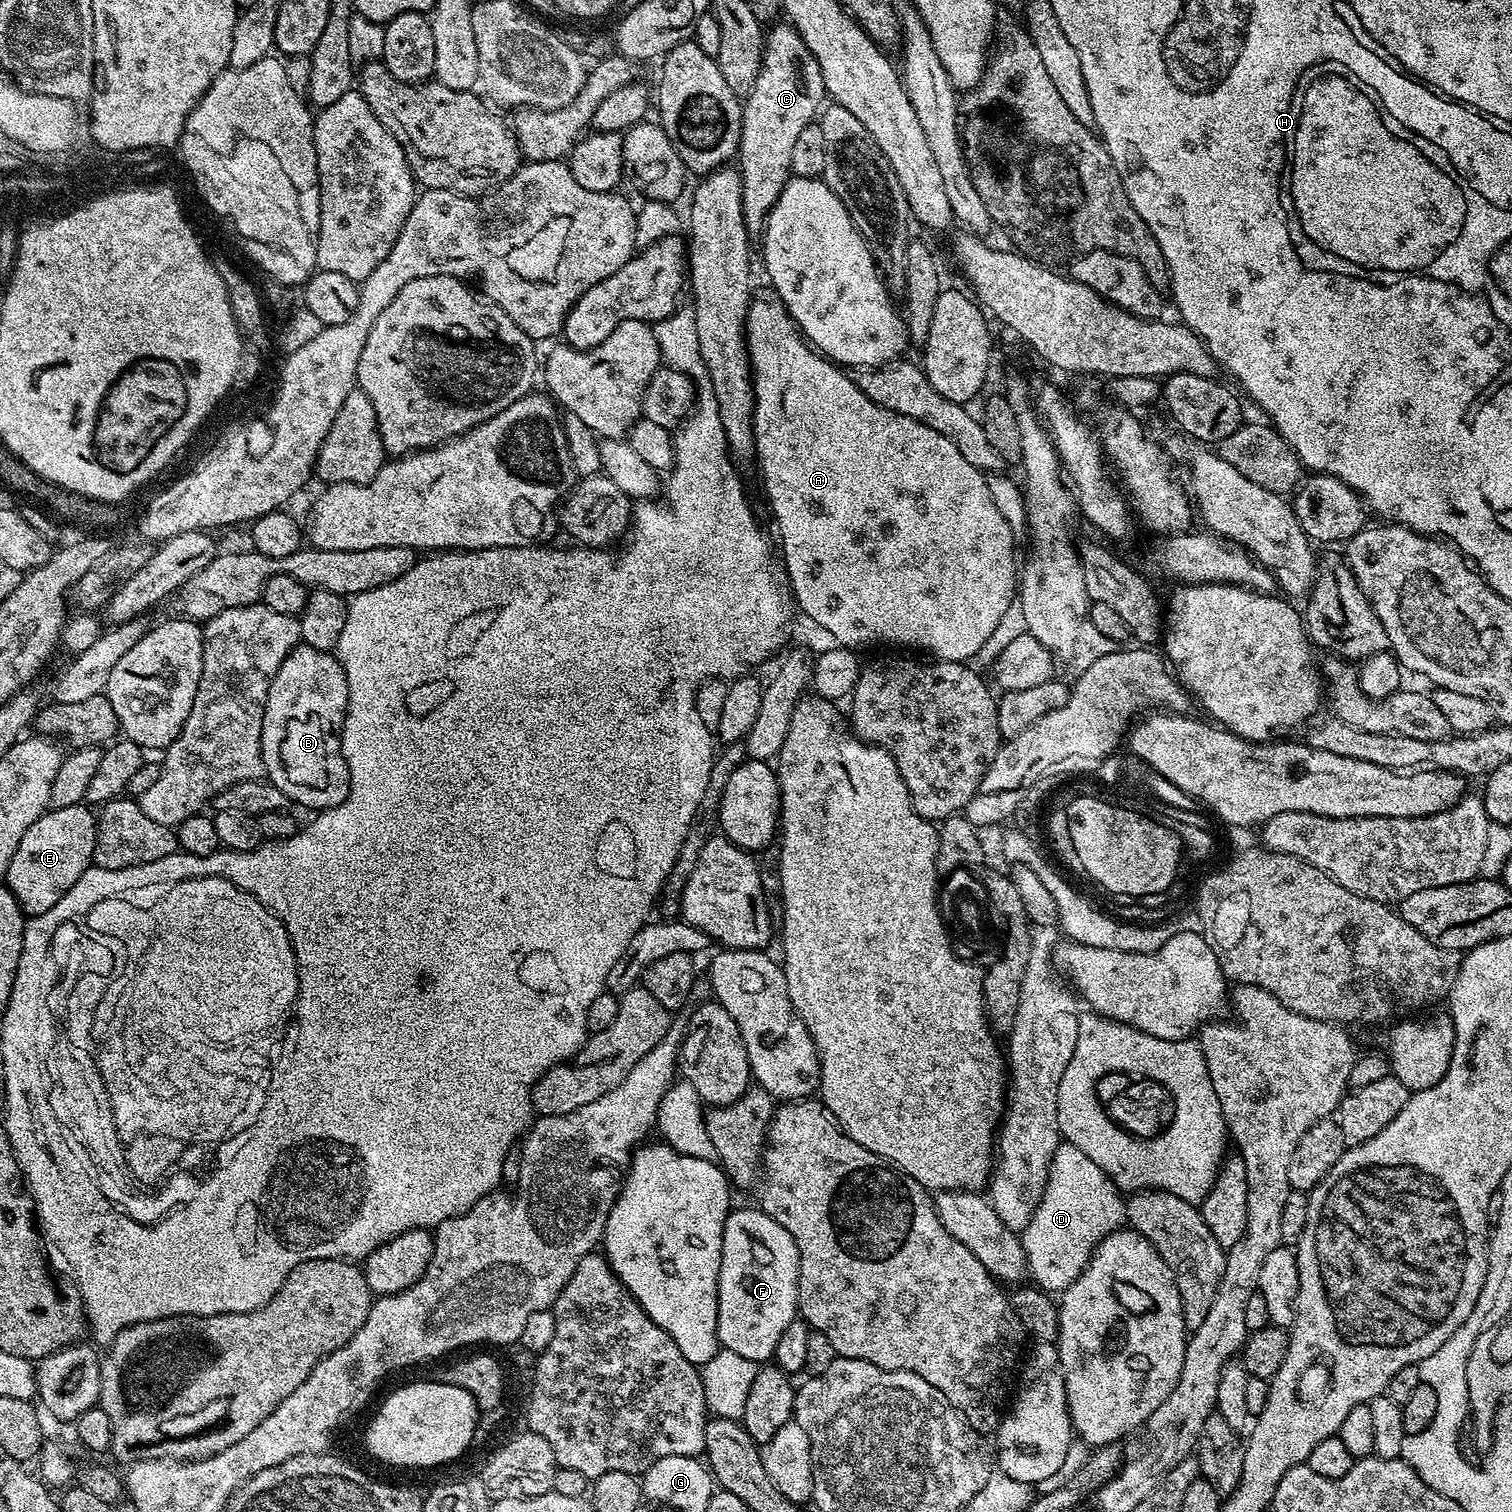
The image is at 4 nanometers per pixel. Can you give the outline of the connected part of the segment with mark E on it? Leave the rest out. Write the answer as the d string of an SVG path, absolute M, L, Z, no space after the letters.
M83 803L45 811L34 826L22 834L22 842L18 842L14 858L10 858L6 887L20 903L25 917L46 914L46 910L50 910L50 906L54 906L54 902L58 902L58 898L82 878L92 864L95 837L96 816L93 809Z

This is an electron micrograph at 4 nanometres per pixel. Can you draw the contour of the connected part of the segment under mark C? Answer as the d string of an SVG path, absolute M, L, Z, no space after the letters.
M777 23L771 29L773 32L767 33L760 73L752 91L743 101L740 117L738 171L742 178L744 221L752 238L763 233L772 207L788 185L792 176L790 158L796 139L808 124L817 119L825 103L823 100L826 100L822 70L818 70L818 62L810 52L810 46L806 46L791 23L783 23Z

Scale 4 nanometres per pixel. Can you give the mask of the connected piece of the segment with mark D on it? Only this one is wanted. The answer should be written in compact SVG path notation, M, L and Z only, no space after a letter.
M1062 1142L1054 1150L1042 1198L1022 1233L1035 1287L1049 1294L1063 1293L1082 1274L1097 1244L1125 1220L1126 1200L1121 1189L1078 1146Z

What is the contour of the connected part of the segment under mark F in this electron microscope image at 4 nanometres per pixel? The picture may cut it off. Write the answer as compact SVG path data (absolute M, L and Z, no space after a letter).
M763 1207L756 1208L740 1208L729 1211L726 1222L724 1223L724 1237L722 1238L722 1262L720 1263L720 1301L718 1302L718 1326L716 1327L716 1337L720 1340L723 1347L734 1350L734 1354L742 1354L742 1358L750 1358L757 1362L768 1362L773 1359L776 1347L778 1346L778 1338L782 1338L782 1330L786 1330L786 1326L790 1326L790 1322L797 1319L798 1316L798 1297L800 1287L798 1286L798 1274L800 1273L800 1255L798 1254L798 1246L794 1242L794 1238L790 1238L790 1234L782 1226L778 1226L778 1222L774 1222L774 1218L770 1218L770 1214L766 1214Z

